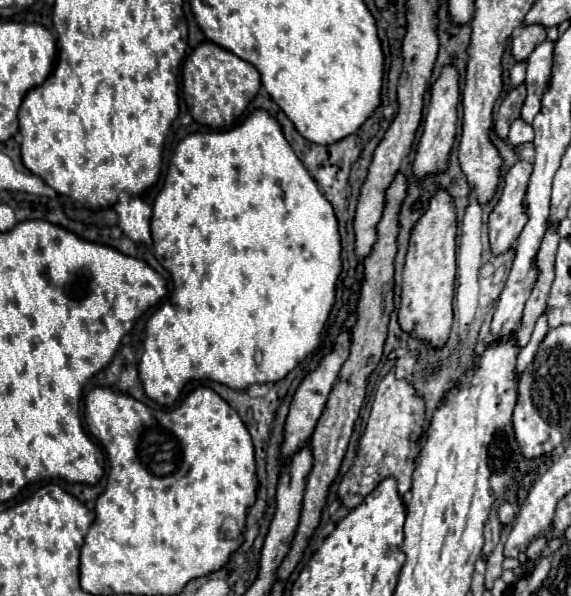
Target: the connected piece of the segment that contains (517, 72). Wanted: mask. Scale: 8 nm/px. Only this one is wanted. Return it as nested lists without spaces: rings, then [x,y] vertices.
[[[527,61],[515,63],[515,65],[511,67],[511,71],[509,71],[509,85],[511,85],[511,87],[521,85],[523,79],[525,79],[525,73],[527,73]]]

